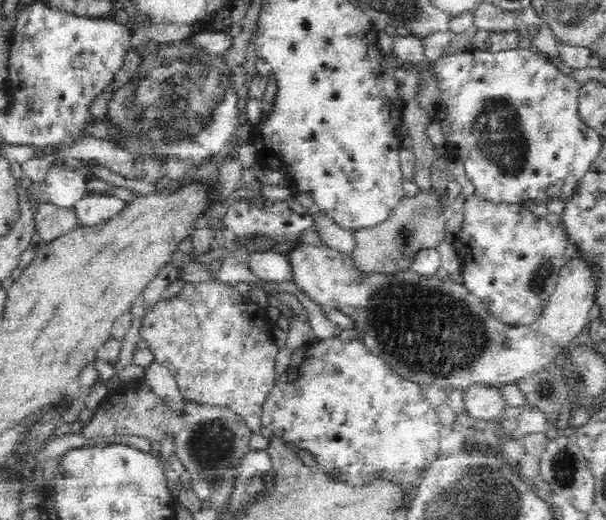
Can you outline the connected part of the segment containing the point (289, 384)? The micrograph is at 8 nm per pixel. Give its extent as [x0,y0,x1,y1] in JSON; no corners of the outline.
[262,336,443,498]

